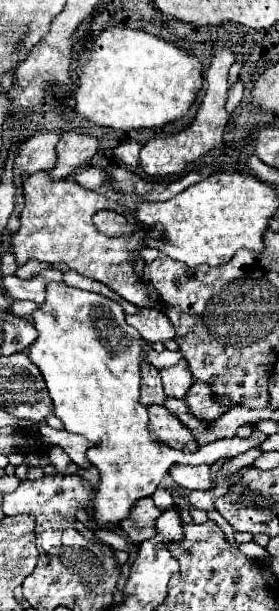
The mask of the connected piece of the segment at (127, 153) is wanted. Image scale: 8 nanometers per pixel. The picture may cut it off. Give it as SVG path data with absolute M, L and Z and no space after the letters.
M128 141L128 143L122 143L114 149L114 157L120 159L122 163L126 163L128 167L136 167L138 165L138 151L140 151L140 143L136 141Z

